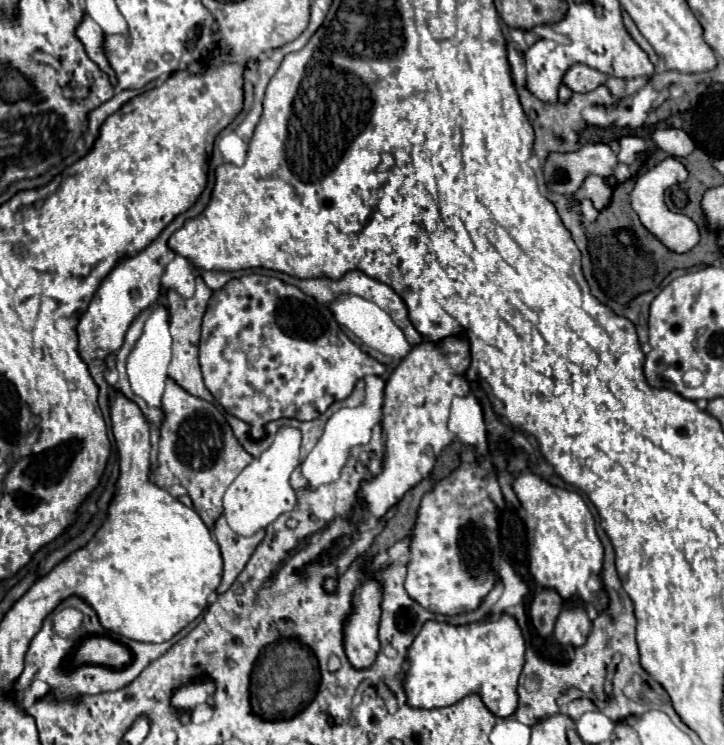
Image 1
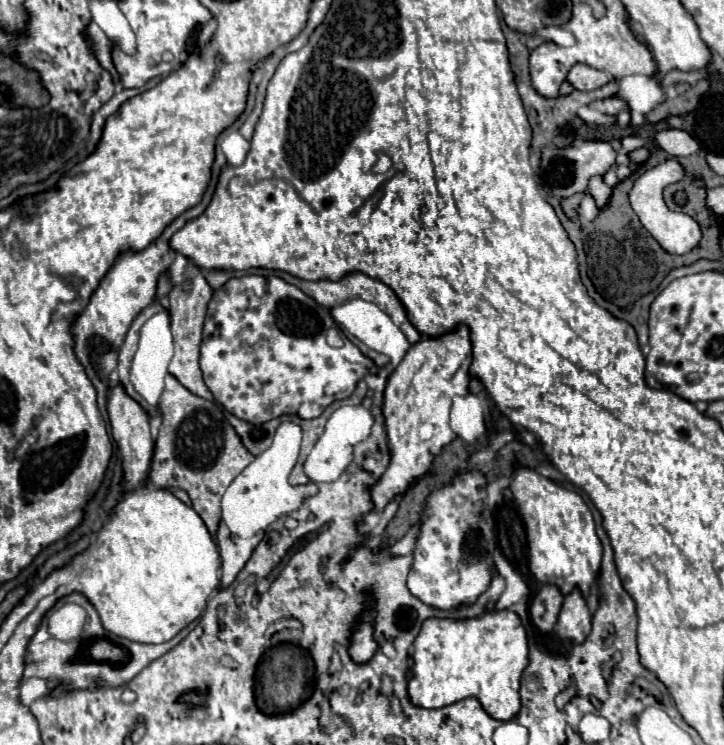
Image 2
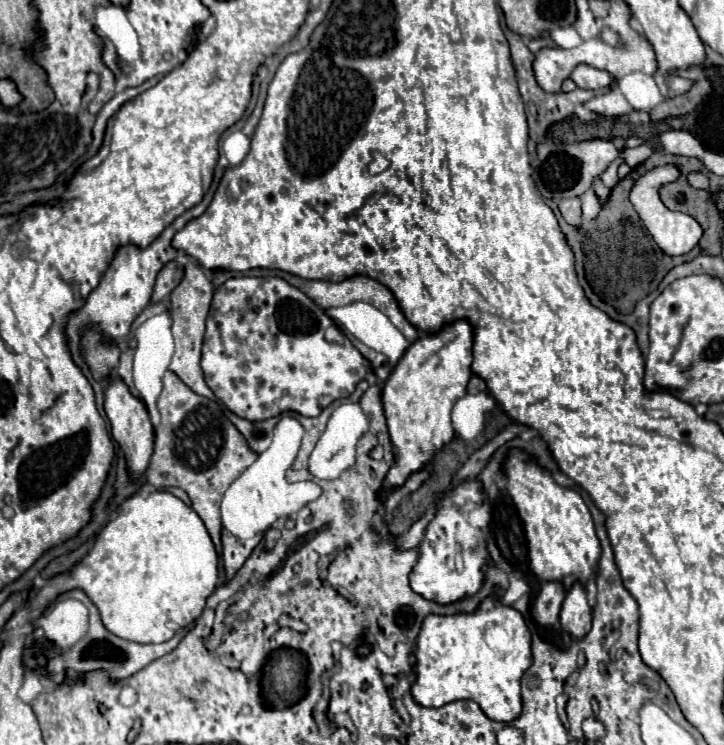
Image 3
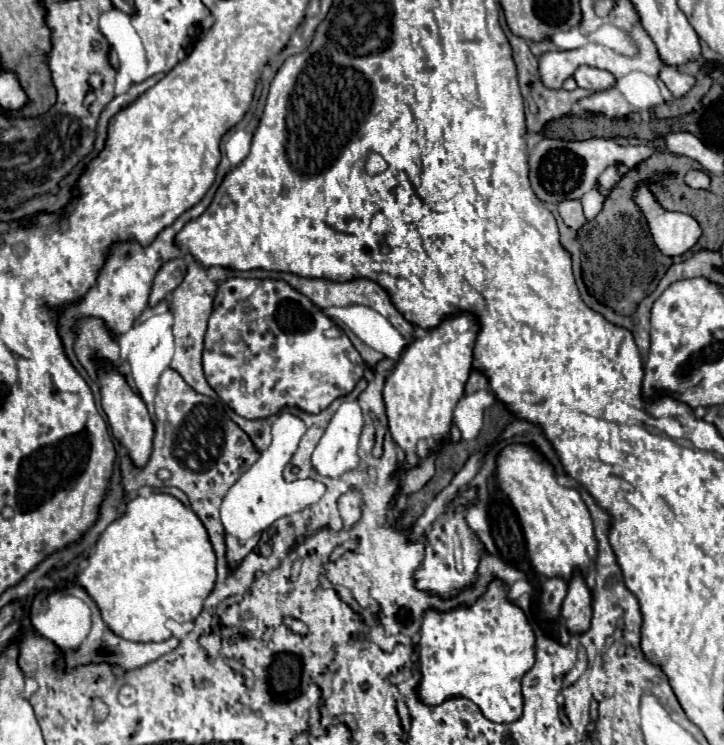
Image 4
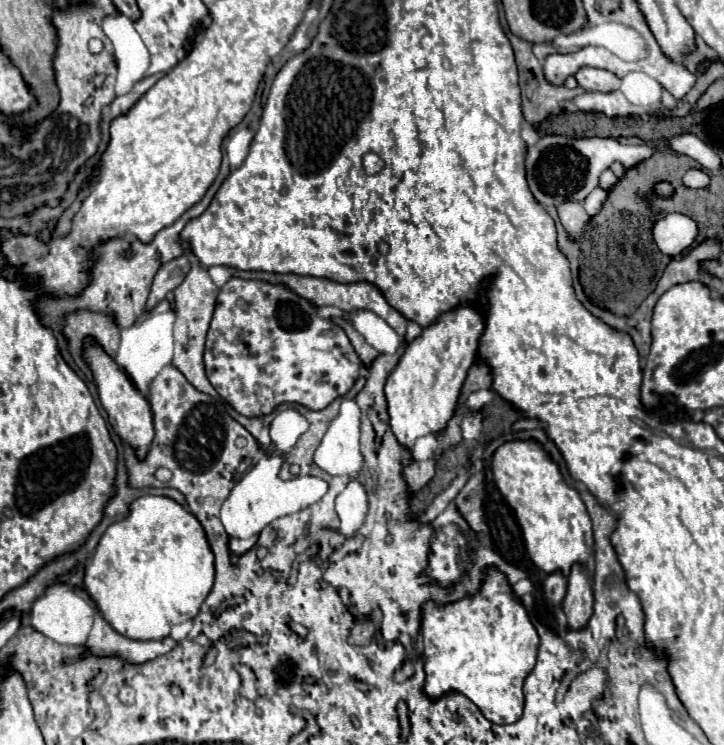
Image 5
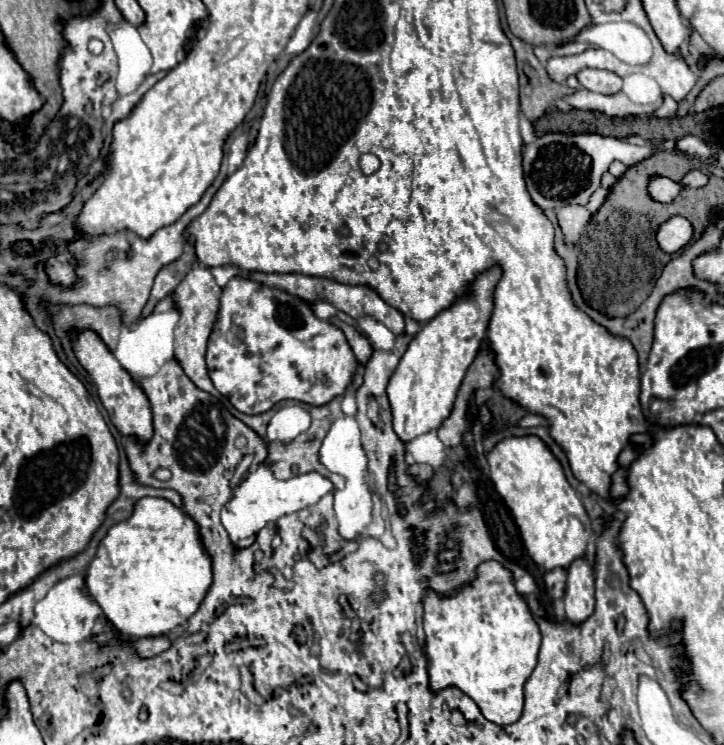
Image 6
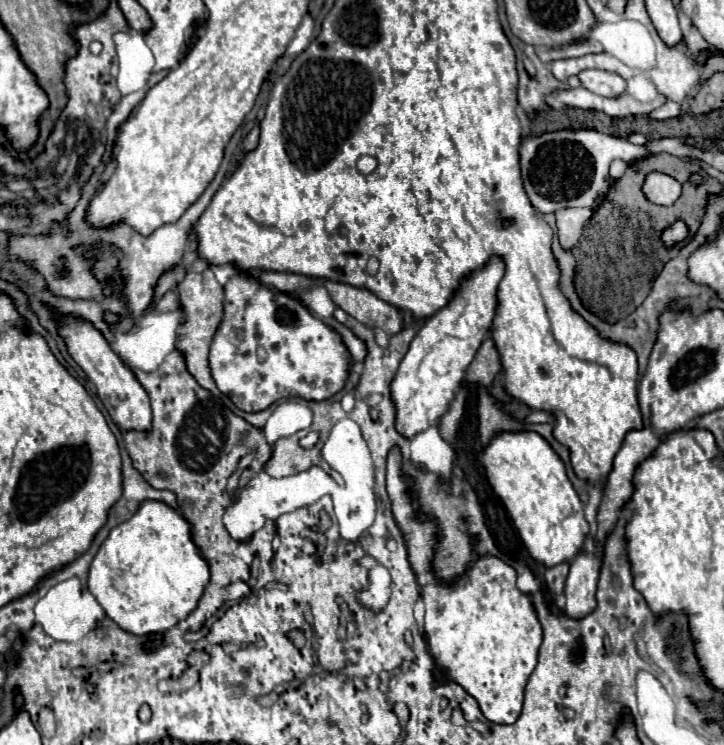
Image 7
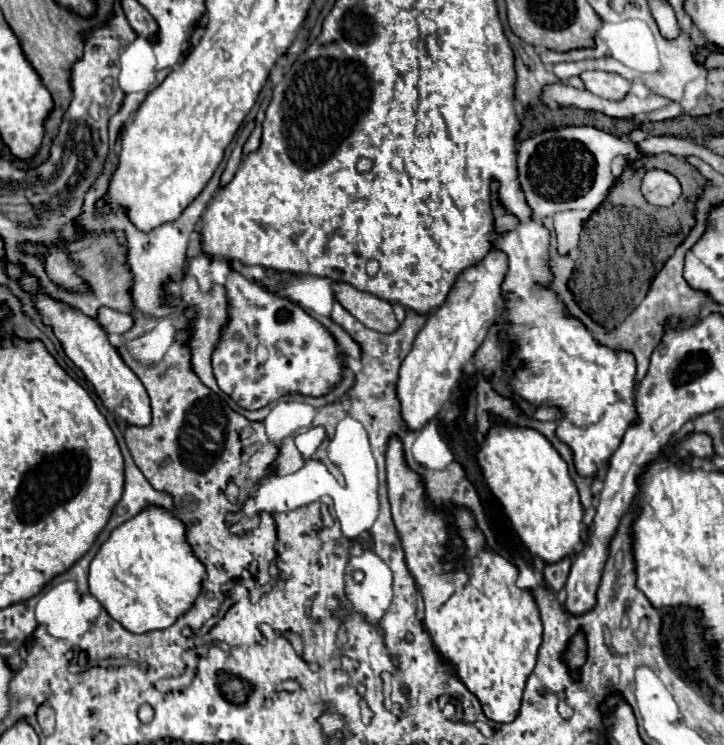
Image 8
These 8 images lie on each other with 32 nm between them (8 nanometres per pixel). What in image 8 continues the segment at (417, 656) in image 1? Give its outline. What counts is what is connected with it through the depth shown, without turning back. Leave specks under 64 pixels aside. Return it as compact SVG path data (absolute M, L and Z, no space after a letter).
M398 440L388 444L386 476L392 518L404 546L408 568L424 598L424 628L432 638L436 654L454 668L458 680L480 700L484 714L492 722L508 724L516 720L522 692L536 666L536 654L542 642L542 622L532 592L516 586L516 566L484 548L484 538L466 510L456 510L454 516L454 524L468 548L464 564L458 570L440 564L444 542L448 540L446 522L424 502L420 478L406 466L402 444Z

